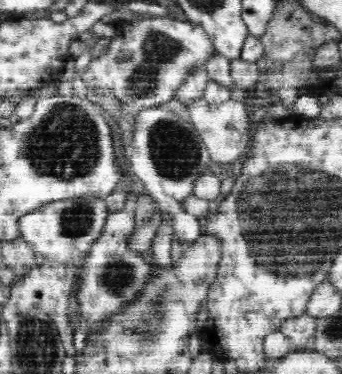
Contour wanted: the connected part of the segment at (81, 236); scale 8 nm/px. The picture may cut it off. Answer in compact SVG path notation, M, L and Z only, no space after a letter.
M104 197L56 200L23 215L19 220L19 232L35 254L39 252L48 262L71 264L86 256L91 245L101 236L110 213Z

